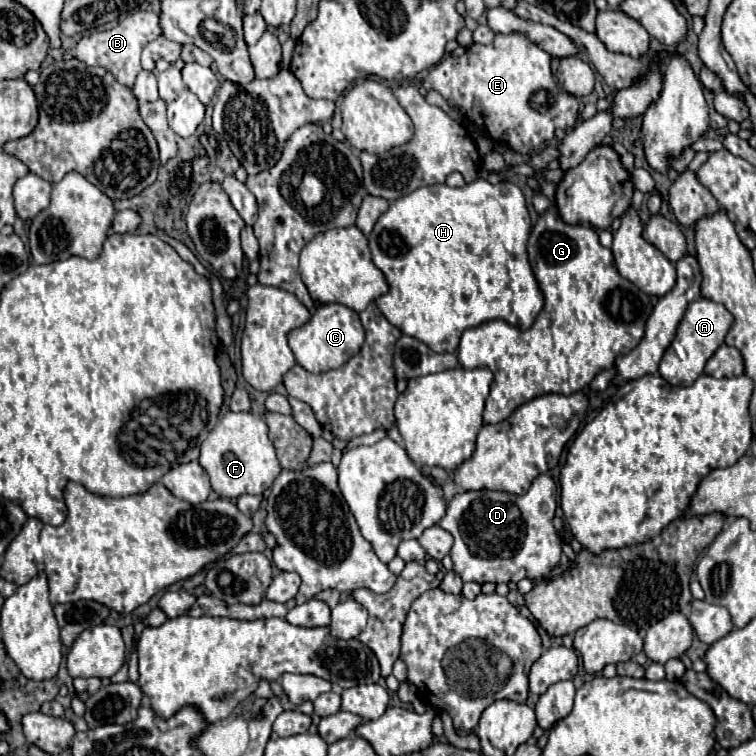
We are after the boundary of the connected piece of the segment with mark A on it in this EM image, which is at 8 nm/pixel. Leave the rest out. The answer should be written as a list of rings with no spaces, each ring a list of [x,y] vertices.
[[[711,299],[693,301],[687,307],[687,311],[677,327],[675,339],[671,341],[669,349],[665,351],[665,355],[661,359],[659,375],[671,385],[691,385],[695,381],[695,377],[699,377],[703,373],[703,367],[711,359],[715,349],[719,349],[719,345],[725,341],[725,335],[727,335],[731,323],[733,323],[733,315],[723,305],[719,305]]]

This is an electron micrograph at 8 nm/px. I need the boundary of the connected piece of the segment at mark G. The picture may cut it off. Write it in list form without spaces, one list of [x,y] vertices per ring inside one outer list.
[[[557,207],[545,211],[539,217],[537,225],[531,231],[527,251],[529,251],[533,273],[539,281],[541,291],[545,293],[545,307],[537,315],[535,323],[523,331],[501,319],[487,321],[479,327],[467,329],[461,337],[459,351],[457,351],[459,363],[465,369],[489,367],[495,375],[491,393],[485,403],[485,415],[483,415],[485,423],[505,421],[519,405],[535,397],[547,393],[573,395],[585,389],[597,373],[613,367],[615,357],[629,353],[643,339],[645,323],[653,309],[651,297],[619,275],[619,271],[615,269],[611,249],[599,243],[597,233],[591,227],[567,225],[559,217]]]

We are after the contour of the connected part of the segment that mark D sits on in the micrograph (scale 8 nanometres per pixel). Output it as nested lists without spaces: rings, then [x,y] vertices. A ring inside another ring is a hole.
[[[539,475],[525,495],[503,491],[469,491],[455,495],[439,527],[455,537],[451,549],[453,571],[473,583],[517,583],[525,577],[541,579],[557,567],[561,539],[553,527],[557,485],[549,475]]]

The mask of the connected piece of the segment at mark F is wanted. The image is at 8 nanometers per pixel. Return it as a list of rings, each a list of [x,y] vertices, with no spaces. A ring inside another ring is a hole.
[[[227,411],[201,445],[199,463],[211,477],[211,487],[223,499],[237,499],[245,493],[263,495],[281,473],[279,459],[269,439],[267,423],[253,413]]]

